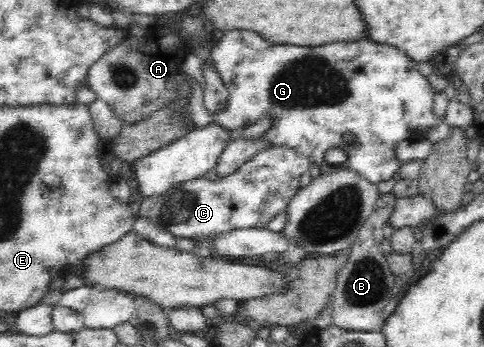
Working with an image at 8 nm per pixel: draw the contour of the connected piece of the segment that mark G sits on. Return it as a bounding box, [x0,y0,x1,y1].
[209,30,444,182]

